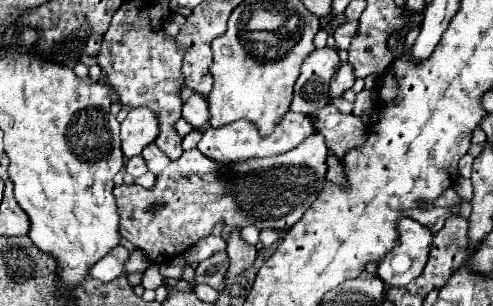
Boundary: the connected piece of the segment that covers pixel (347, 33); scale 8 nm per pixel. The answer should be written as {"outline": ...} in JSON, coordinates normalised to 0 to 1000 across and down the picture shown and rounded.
{"outline":[[[716,65],[716,72],[700,72],[700,78],[692,78],[692,85],[680,92],[675,124],[680,124],[688,163],[704,163],[704,157],[708,157],[712,124],[716,124],[716,111],[724,105],[724,78],[728,78],[728,65]]]}

